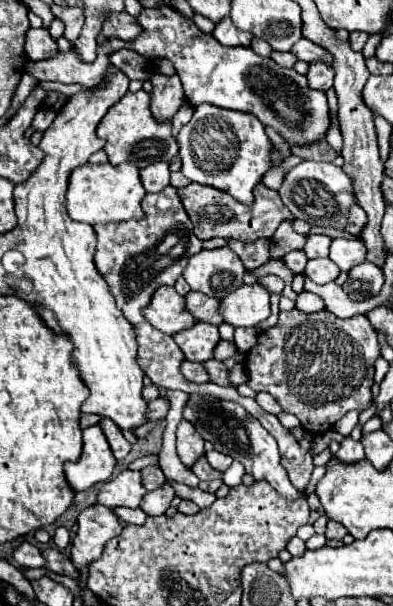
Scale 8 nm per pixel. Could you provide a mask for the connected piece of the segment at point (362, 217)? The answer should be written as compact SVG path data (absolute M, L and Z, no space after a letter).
M352 204L348 210L348 220L346 220L344 230L352 236L358 236L358 232L364 228L364 224L366 224L366 212L362 212L362 208Z

